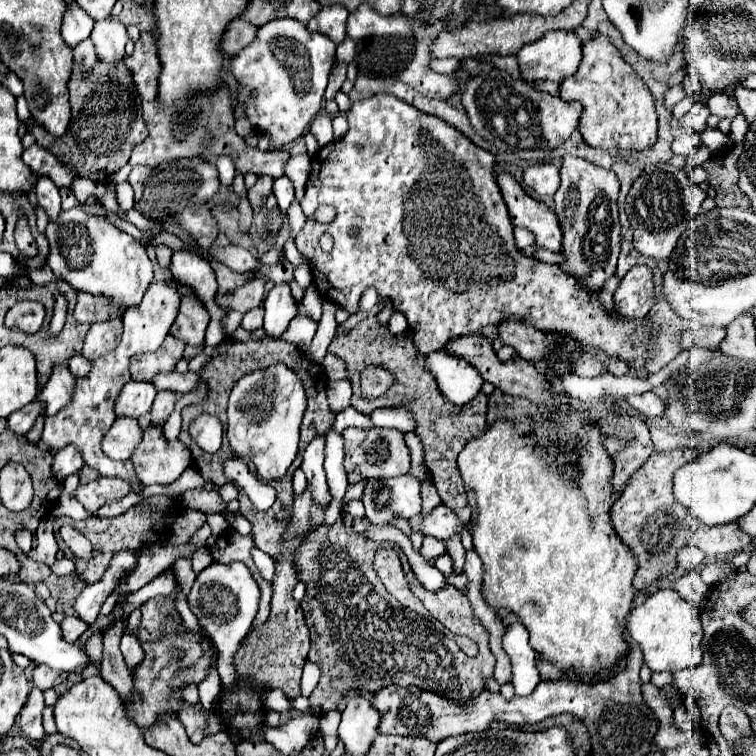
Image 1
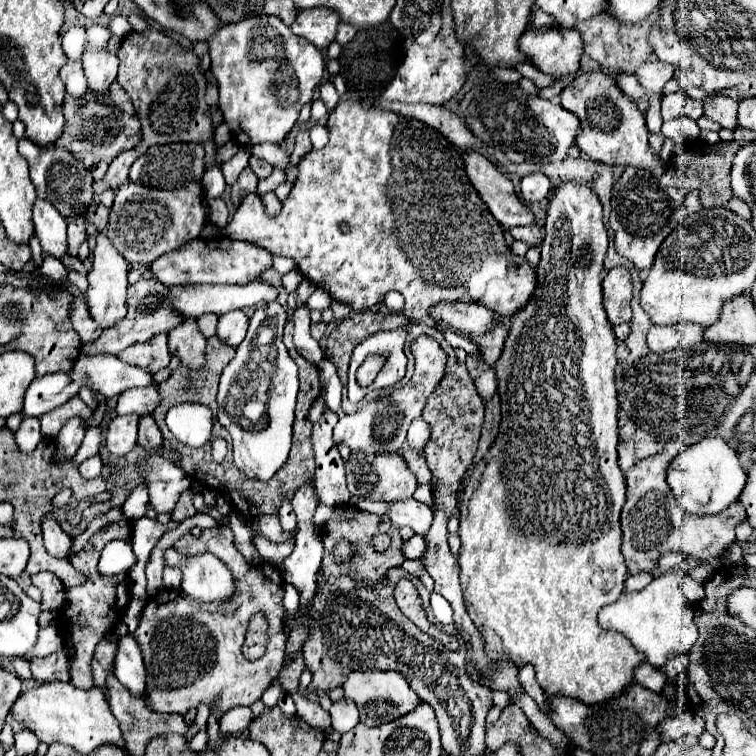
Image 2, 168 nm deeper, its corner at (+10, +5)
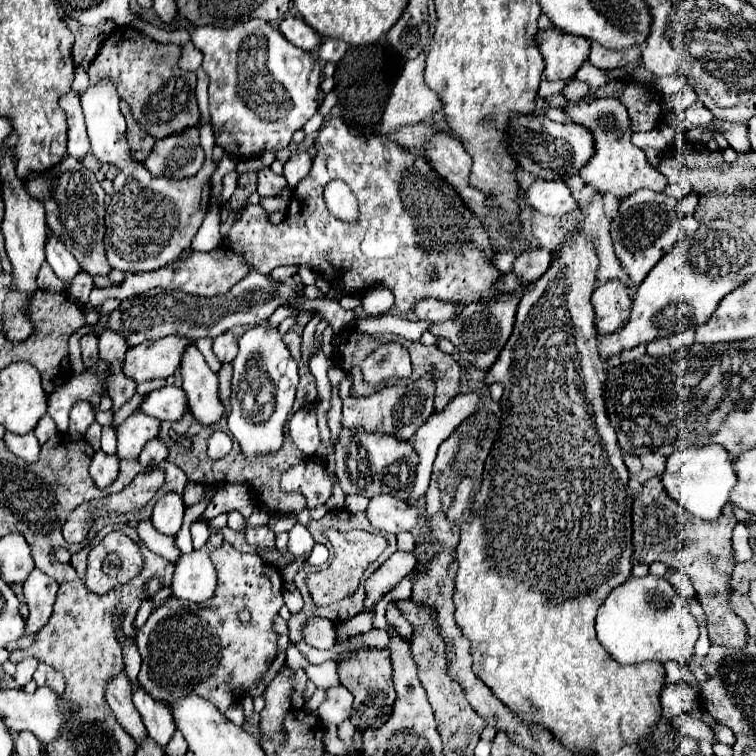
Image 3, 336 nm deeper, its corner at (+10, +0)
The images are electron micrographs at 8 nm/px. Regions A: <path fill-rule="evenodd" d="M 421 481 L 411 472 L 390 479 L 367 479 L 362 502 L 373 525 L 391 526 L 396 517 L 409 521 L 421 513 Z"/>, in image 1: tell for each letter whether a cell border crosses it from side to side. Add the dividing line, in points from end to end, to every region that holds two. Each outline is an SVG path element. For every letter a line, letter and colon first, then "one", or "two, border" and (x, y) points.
A: one

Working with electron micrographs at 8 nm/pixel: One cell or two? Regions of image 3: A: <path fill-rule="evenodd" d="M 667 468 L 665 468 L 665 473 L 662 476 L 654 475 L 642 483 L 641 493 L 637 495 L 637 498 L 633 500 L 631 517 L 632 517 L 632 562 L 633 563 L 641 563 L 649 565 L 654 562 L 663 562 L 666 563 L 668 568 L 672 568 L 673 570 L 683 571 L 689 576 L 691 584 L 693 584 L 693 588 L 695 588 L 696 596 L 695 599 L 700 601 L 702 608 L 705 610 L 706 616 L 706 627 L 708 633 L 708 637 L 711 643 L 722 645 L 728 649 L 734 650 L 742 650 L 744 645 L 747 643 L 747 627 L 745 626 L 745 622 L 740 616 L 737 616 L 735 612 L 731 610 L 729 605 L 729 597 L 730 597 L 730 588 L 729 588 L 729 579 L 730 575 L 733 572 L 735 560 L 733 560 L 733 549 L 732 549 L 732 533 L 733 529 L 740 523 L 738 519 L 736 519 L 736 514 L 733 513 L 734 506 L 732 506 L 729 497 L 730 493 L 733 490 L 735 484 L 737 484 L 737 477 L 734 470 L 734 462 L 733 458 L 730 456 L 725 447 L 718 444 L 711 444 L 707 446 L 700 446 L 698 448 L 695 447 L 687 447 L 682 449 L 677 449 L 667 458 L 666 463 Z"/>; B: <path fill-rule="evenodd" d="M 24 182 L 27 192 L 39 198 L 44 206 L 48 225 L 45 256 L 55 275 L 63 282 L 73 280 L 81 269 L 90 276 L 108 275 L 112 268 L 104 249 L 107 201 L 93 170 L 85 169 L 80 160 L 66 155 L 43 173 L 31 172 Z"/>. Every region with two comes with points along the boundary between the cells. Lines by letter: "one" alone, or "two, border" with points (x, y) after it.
A: two, border (661, 476), (660, 481), (664, 489), (699, 518), (715, 518), (729, 501)
B: two, border (48, 230), (56, 236), (82, 268)

